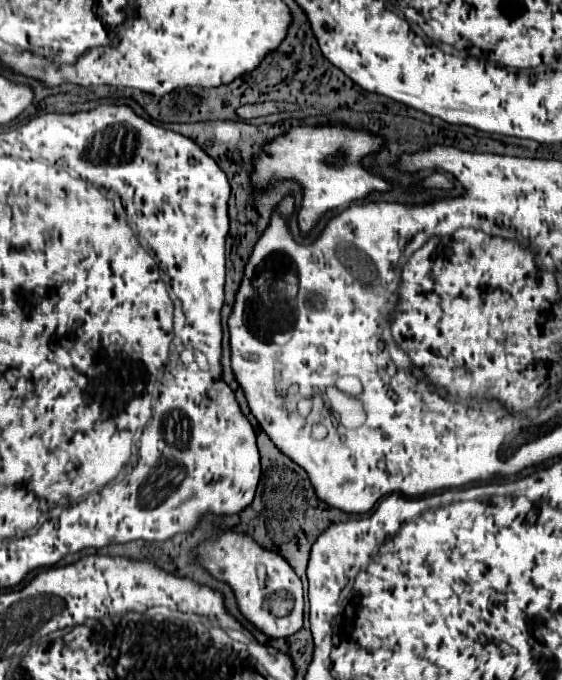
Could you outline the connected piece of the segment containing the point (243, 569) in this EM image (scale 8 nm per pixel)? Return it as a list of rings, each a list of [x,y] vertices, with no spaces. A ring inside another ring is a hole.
[[[226,531],[200,547],[200,561],[216,579],[232,587],[242,615],[268,637],[290,637],[302,627],[302,581],[274,551],[258,547],[250,537]]]

